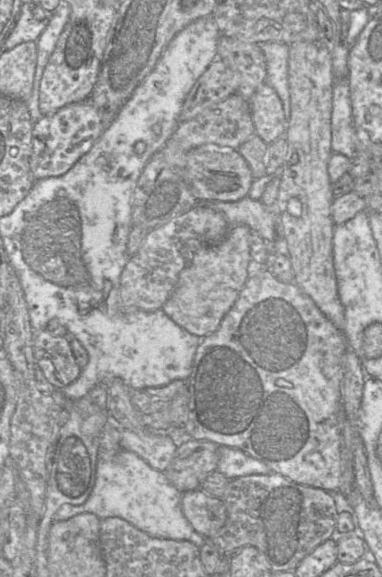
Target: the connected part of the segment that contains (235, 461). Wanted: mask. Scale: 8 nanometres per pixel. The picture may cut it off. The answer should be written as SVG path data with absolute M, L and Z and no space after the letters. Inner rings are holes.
M219 445L217 451L217 470L230 480L240 476L272 472L264 462L248 455L239 448Z

